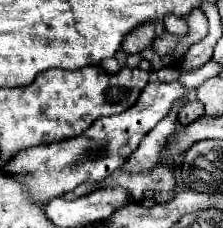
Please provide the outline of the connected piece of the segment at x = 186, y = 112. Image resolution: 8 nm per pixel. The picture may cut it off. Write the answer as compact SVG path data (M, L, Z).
M190 102L190 104L186 104L186 106L180 110L178 122L180 122L182 126L186 126L186 124L194 122L196 118L200 118L202 114L204 114L204 106L202 106L200 102Z

